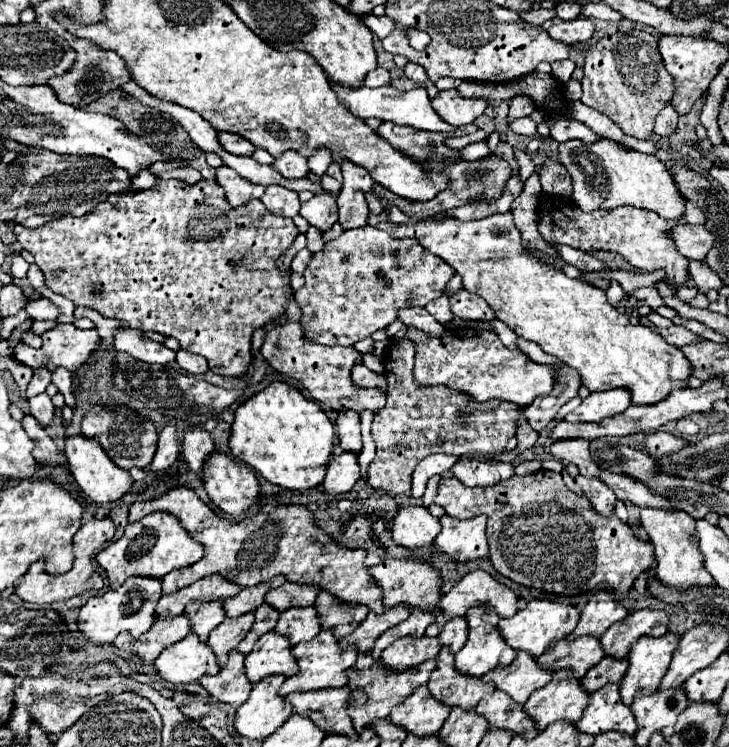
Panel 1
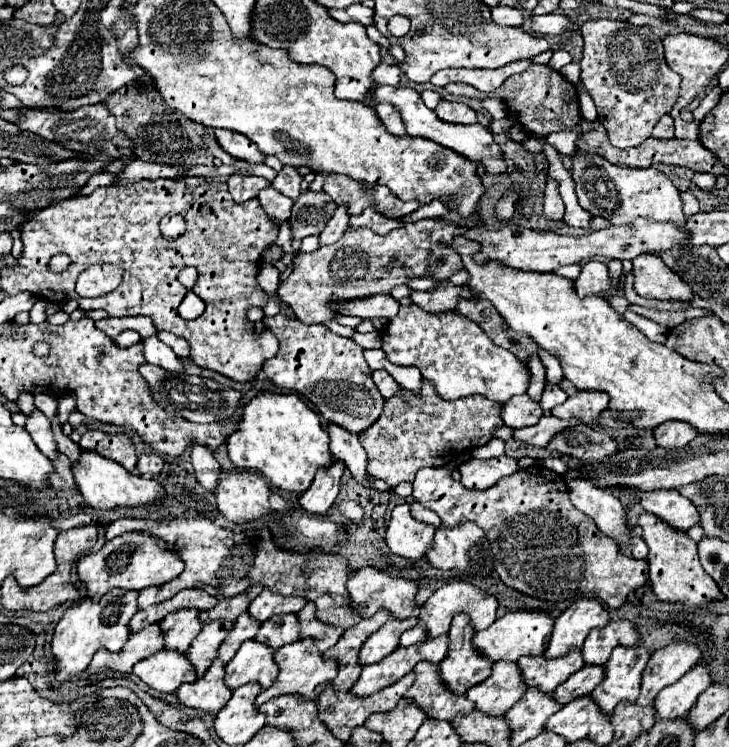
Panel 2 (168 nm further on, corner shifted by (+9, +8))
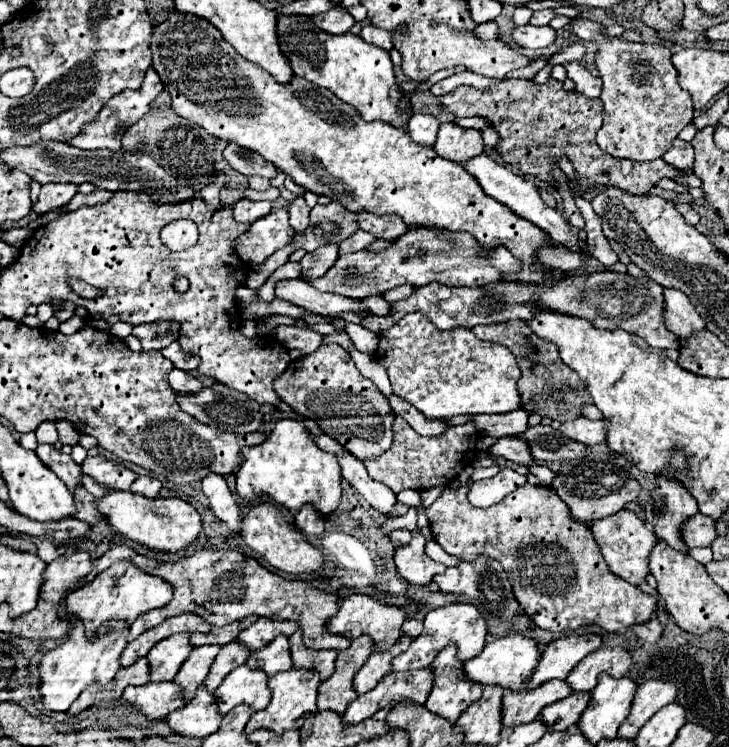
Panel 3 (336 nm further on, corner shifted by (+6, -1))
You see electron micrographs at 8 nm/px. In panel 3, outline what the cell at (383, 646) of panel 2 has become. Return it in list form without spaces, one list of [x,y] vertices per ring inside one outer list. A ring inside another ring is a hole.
[[[375,650],[369,660],[363,664],[363,668],[355,674],[353,686],[359,694],[365,694],[367,690],[371,690],[385,674],[391,672],[391,660],[393,660],[393,652],[379,652]]]

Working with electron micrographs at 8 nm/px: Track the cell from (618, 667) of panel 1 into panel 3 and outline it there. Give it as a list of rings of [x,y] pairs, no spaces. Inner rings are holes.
[[[571,692],[567,698],[559,700],[559,704],[545,706],[541,712],[541,718],[549,724],[549,730],[565,730],[571,724],[579,722],[581,712],[589,704],[591,694],[587,692]]]

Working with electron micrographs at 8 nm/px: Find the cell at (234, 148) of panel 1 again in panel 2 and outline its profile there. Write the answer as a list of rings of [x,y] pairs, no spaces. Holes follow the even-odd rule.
[[[218,129],[214,133],[216,133],[218,145],[234,159],[242,159],[248,163],[264,163],[266,155],[262,155],[258,147],[254,147],[254,143],[246,139],[246,135],[238,135],[236,131],[226,131],[226,129]]]

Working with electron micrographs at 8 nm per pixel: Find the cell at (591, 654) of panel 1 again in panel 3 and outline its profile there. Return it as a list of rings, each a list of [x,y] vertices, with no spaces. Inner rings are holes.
[[[549,680],[533,690],[525,688],[521,692],[503,692],[503,724],[515,726],[529,720],[537,720],[541,710],[561,698],[571,694],[567,680]]]

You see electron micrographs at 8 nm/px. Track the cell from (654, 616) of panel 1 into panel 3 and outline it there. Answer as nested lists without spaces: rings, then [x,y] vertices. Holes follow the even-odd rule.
[[[601,646],[597,652],[591,652],[573,668],[573,672],[567,676],[567,682],[573,690],[583,690],[591,692],[597,686],[597,678],[601,672],[607,672],[615,678],[621,678],[629,672],[631,668],[631,654],[625,648],[609,648]]]

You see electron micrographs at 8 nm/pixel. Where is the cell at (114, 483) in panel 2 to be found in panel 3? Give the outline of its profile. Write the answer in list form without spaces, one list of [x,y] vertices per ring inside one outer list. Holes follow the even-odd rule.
[[[105,490],[101,498],[95,500],[95,506],[103,514],[105,522],[119,534],[135,540],[153,550],[177,552],[189,546],[201,534],[201,516],[199,512],[183,502],[181,498],[147,498],[133,494],[129,490]]]

